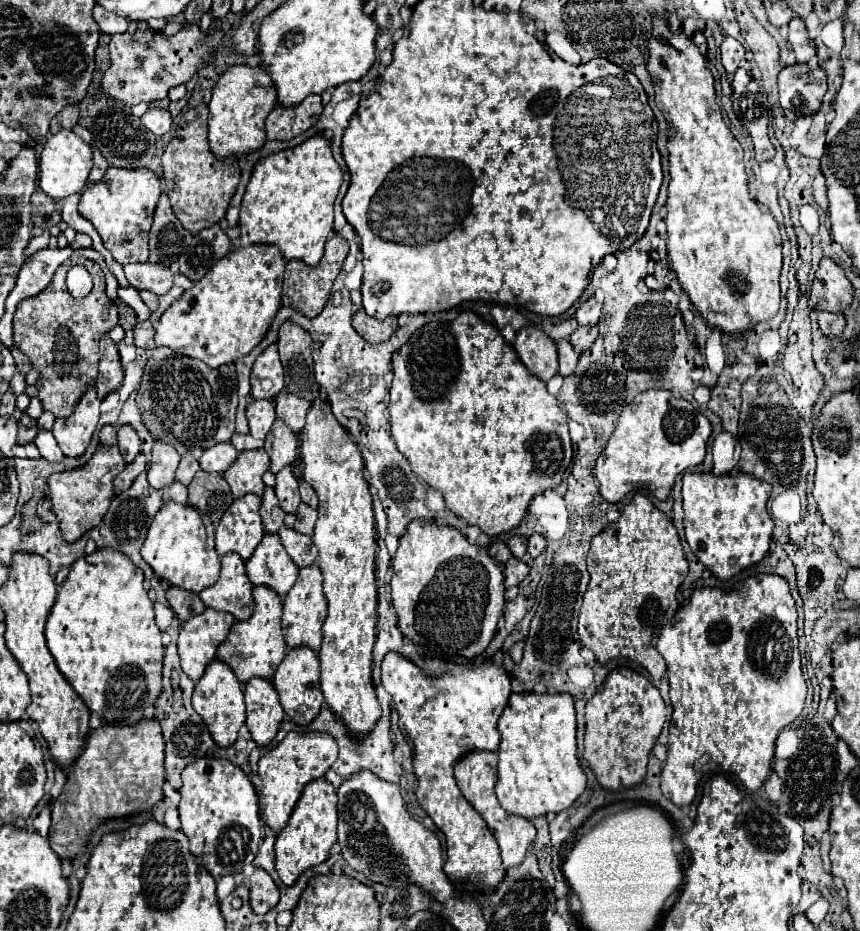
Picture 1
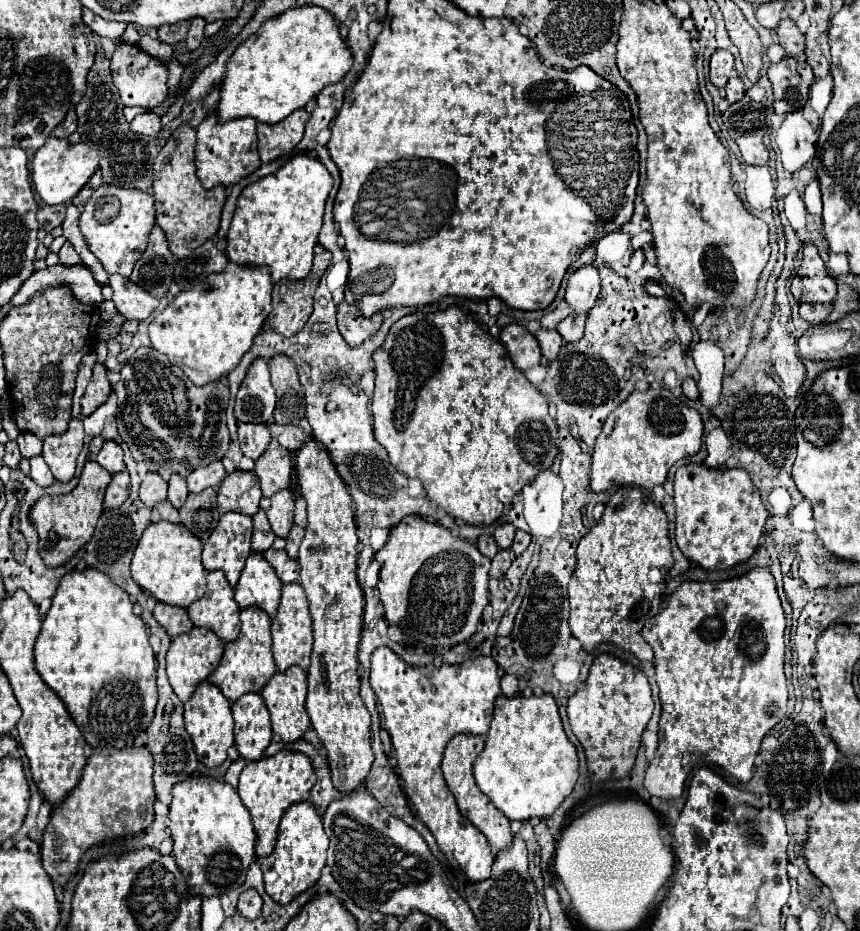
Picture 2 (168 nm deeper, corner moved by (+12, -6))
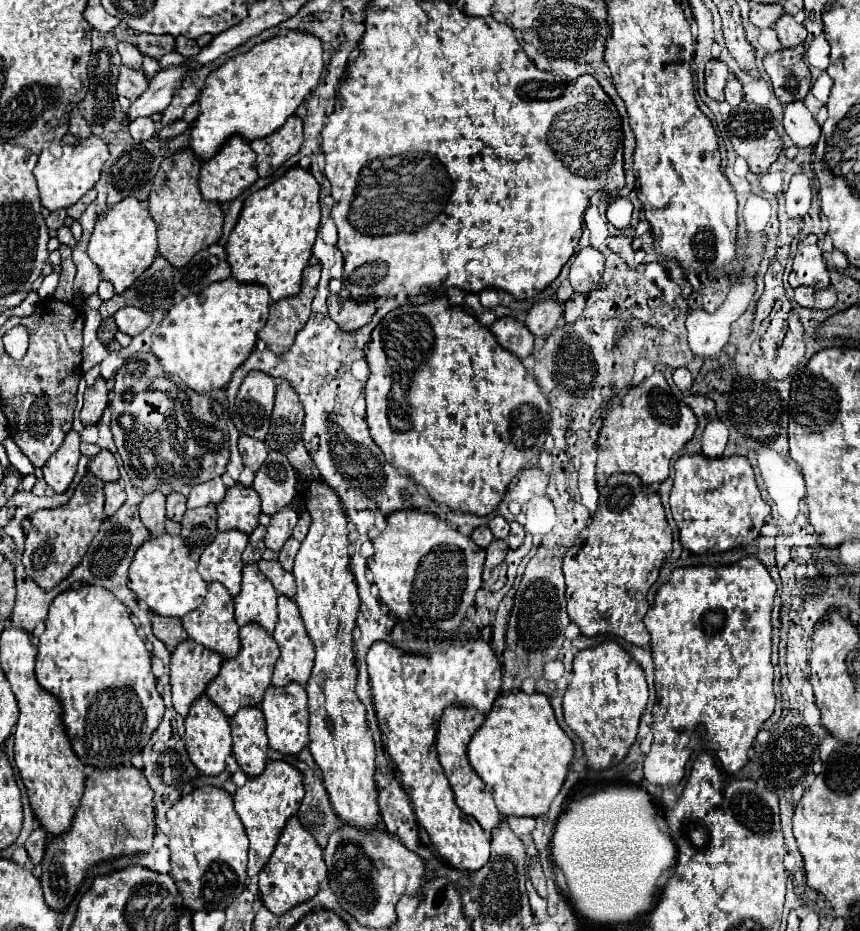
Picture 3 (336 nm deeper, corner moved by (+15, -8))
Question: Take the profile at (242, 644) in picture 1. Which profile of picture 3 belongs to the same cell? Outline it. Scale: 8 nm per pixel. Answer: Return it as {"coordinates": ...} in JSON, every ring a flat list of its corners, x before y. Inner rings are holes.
{"coordinates":[[246,624,240,628,240,644,242,644,242,648,240,648,238,656,224,660,220,674,212,680,212,684,208,684,208,690,206,690,210,700,228,718,232,718,244,706,258,706,262,702,264,692,272,680,274,664,280,656,280,650,278,650,274,638,268,632,264,632,262,626,256,626,256,624]]}

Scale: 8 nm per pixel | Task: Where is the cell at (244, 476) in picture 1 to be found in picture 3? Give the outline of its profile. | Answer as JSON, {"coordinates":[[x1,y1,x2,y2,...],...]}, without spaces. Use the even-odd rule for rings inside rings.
{"coordinates":[[234,484,228,488,224,502,216,506,218,510,218,530,240,530,244,534,252,534,258,526,260,516,260,496,254,488,246,488,242,484]]}

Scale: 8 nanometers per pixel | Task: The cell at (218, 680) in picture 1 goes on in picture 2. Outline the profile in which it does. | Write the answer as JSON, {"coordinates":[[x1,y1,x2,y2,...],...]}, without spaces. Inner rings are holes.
{"coordinates":[[201,682,193,696,185,702,185,728,195,744,195,752,199,760,207,768,215,768,225,762,227,748,233,744,233,716,231,716,231,702,223,696,223,692,211,684]]}

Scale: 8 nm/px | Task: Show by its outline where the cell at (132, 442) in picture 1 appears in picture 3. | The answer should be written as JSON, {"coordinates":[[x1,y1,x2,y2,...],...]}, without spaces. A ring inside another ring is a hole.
{"coordinates":[[102,450,96,458,92,458,90,462,90,472,100,478,102,482,116,482,120,478,118,474,118,466,116,466,116,458,112,452,108,450]]}

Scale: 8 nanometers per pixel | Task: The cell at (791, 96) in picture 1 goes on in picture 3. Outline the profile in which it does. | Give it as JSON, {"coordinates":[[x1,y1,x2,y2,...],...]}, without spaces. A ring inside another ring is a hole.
{"coordinates":[[784,48,774,54,766,54,762,62,780,102,788,104,794,100,804,100,812,82,804,56,798,50]]}

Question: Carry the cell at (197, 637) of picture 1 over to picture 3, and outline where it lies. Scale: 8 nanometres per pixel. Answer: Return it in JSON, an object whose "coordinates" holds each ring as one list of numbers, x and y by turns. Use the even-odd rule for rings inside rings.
{"coordinates":[[186,640,178,646,170,660,172,706,186,718,192,702,206,692,206,686,216,678,222,666,222,656]]}

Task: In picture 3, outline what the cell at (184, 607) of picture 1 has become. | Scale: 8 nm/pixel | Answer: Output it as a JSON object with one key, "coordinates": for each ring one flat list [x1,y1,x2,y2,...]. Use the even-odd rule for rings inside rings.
{"coordinates":[[154,616,154,618,152,618,152,630,154,630,154,636,156,636,160,642,164,642,170,652,174,652,176,646,188,638,188,636,186,636,186,630,182,628,180,618]]}

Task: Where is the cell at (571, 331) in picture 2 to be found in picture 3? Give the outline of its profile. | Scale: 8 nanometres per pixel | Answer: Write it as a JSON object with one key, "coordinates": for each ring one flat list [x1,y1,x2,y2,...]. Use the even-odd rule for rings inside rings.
{"coordinates":[[574,292,572,298,564,304,564,320,566,320,568,324,576,322,578,316,582,314,582,310,584,310,584,304,586,304,586,294]]}

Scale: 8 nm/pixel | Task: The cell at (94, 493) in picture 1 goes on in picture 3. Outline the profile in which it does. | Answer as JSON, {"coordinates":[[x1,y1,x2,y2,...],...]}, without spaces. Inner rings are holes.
{"coordinates":[[86,474,78,484,74,496,66,506,54,510,38,510,30,516,30,526,26,530,26,550,22,562,26,574,42,588,52,590,60,584,84,558,92,538,98,534,98,528,104,520,104,484,94,474]]}

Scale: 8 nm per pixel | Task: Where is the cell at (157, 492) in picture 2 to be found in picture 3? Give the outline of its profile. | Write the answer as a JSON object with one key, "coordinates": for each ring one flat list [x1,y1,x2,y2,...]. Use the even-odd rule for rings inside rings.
{"coordinates":[[152,492,152,494,144,496,142,504,138,506,140,508,140,520,150,530,152,536,162,536,164,534,164,522,166,522,164,504,166,504,166,496,158,494,158,492]]}

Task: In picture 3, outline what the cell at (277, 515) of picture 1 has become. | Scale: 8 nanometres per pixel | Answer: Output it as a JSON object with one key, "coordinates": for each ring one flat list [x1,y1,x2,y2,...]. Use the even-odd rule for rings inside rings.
{"coordinates":[[258,526,250,534,250,542,248,542,248,546,246,546,244,554,242,554,244,564,256,564,262,558,264,550,266,550,266,546,264,546,264,534,266,534,266,528,264,526]]}

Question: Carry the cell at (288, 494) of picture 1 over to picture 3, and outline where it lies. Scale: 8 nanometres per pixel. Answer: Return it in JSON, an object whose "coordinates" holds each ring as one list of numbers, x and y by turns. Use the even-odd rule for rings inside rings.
{"coordinates":[[286,506,280,512,276,512,270,518,270,526,268,526,268,532,264,536,266,548,270,548,274,552,280,552,282,546,284,546,284,542,292,536,296,520,298,520,298,514,290,506]]}

